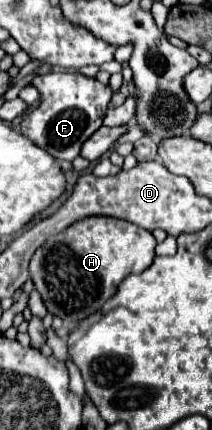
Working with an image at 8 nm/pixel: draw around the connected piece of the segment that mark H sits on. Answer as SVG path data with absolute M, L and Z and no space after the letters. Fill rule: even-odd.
M94 215L94 217L84 217L76 223L72 223L68 229L64 229L58 235L52 235L42 243L36 253L30 259L30 277L34 281L36 291L42 295L42 301L46 309L60 317L62 321L82 321L88 315L96 313L116 291L118 283L134 271L144 271L150 267L154 261L154 247L156 239L150 231L132 225L130 221L124 219L114 219L114 217L104 217L104 215Z

